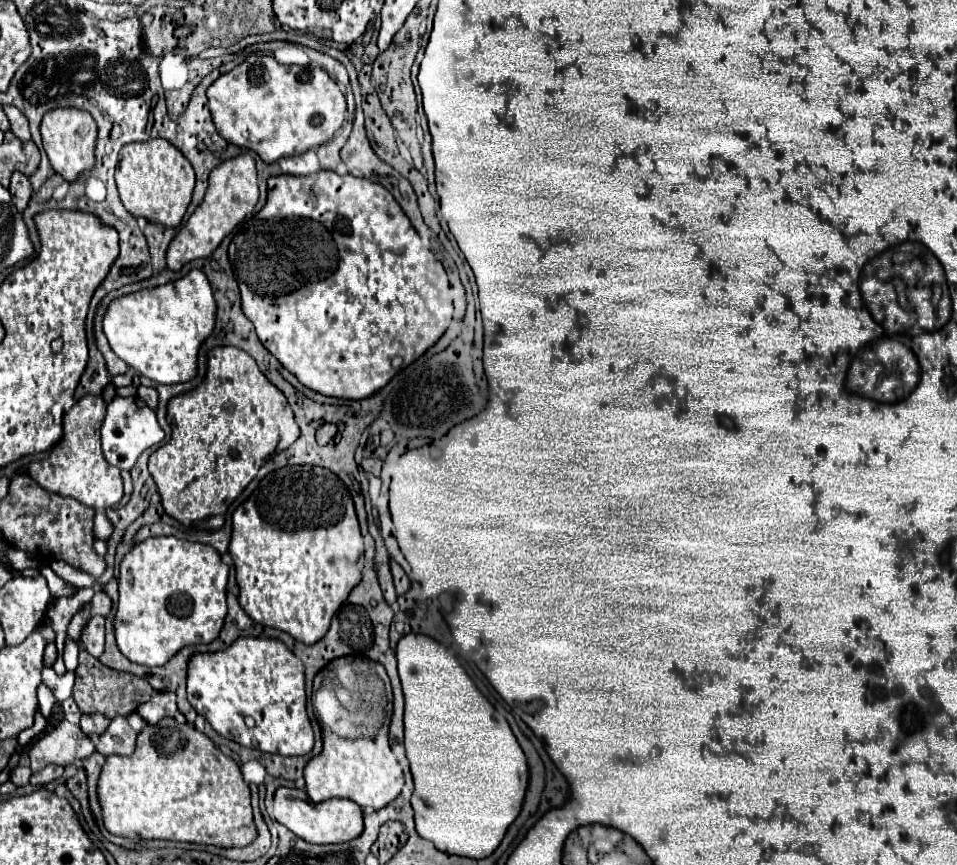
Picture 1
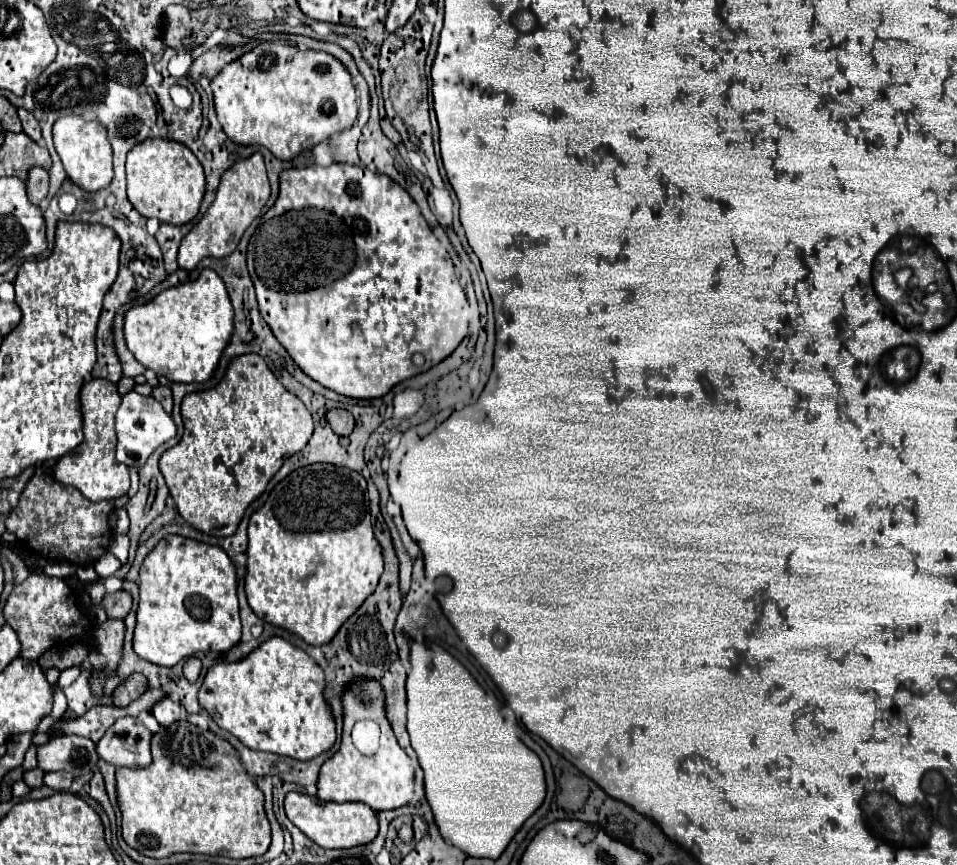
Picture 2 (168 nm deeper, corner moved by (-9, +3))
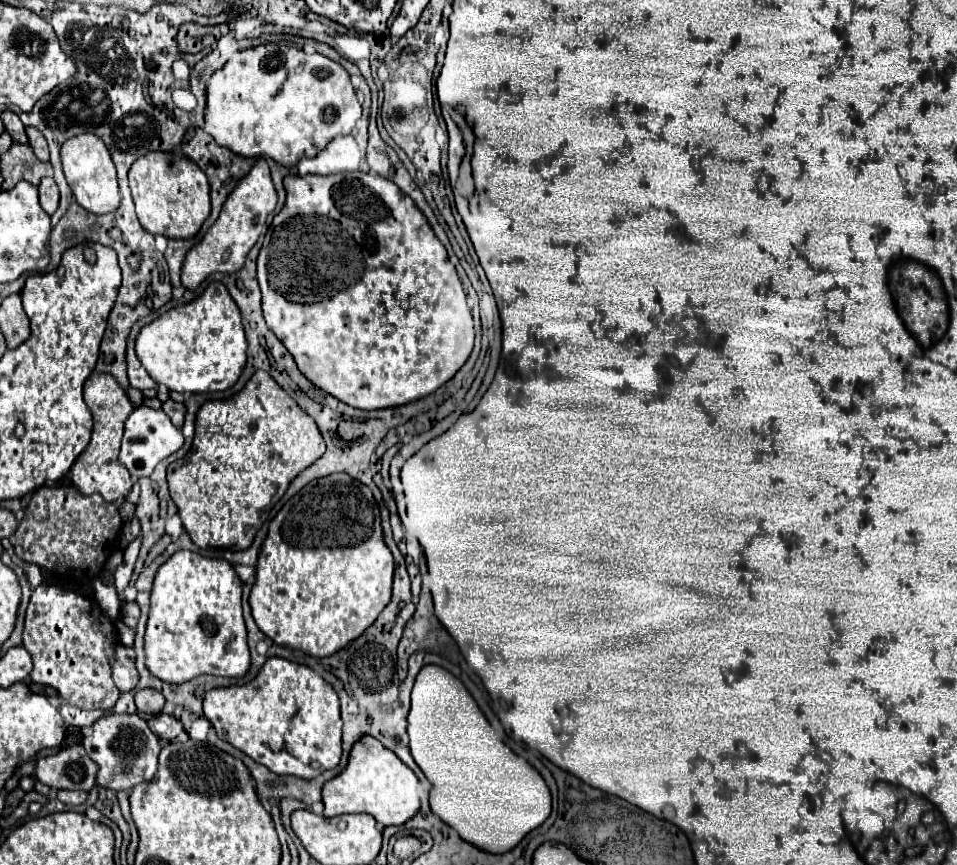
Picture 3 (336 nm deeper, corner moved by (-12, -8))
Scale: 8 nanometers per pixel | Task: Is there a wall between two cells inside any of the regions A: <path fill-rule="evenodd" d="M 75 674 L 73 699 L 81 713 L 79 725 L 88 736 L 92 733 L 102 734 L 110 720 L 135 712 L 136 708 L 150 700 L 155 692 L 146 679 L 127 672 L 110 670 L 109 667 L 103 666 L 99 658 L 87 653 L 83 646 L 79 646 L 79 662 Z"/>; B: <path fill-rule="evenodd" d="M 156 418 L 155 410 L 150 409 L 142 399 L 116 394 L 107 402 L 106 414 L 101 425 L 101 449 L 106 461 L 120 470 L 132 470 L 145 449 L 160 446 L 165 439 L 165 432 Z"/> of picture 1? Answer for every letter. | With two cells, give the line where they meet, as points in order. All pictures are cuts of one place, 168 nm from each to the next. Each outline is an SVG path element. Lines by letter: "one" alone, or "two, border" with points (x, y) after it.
A: two, border (81, 715), (99, 713), (109, 720)
B: one

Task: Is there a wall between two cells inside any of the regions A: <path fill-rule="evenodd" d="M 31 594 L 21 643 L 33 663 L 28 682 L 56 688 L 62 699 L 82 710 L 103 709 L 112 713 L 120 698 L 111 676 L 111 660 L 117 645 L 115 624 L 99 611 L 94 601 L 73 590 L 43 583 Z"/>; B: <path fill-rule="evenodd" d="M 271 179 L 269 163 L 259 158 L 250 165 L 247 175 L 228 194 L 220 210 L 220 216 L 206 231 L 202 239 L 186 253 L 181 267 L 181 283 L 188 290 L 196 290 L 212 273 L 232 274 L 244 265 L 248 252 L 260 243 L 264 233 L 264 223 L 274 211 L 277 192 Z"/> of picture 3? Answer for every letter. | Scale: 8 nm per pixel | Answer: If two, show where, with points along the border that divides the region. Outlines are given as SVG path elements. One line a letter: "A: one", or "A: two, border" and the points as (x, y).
A: one
B: one

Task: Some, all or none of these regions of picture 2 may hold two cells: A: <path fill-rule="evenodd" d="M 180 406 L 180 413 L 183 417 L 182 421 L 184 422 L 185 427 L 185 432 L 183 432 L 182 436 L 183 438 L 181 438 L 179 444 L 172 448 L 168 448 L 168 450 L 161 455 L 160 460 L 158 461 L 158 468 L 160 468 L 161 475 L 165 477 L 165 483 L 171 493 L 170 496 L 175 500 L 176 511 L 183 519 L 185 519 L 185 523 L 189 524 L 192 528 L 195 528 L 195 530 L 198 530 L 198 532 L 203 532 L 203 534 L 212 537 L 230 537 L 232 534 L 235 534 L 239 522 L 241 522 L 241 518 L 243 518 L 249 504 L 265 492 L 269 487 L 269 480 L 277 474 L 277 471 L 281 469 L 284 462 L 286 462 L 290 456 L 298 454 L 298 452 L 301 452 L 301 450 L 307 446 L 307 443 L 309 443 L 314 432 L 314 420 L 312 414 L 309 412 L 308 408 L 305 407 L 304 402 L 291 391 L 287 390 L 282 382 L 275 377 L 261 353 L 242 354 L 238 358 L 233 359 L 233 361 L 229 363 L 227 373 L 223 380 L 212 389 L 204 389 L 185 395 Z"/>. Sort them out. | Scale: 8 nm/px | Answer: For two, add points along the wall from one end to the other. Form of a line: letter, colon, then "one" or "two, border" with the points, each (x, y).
A: one

